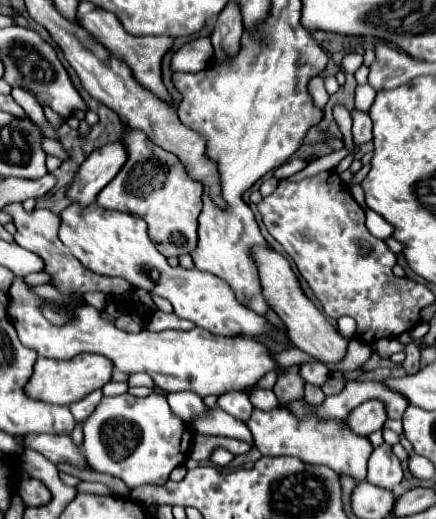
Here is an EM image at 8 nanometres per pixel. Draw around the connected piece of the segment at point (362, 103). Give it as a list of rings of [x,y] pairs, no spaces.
[[[358,86],[356,88],[356,108],[362,110],[362,112],[370,112],[370,106],[374,104],[374,98],[376,96],[370,96],[370,86]]]

